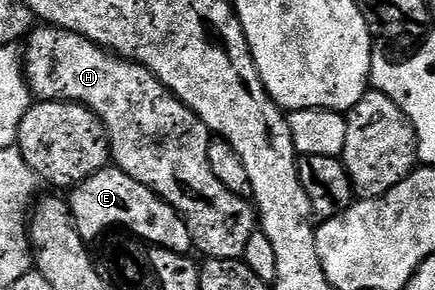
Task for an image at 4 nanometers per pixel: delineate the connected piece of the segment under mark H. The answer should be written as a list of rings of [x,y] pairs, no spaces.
[[[40,24],[27,35],[27,42],[28,47],[25,45],[22,50],[22,69],[29,91],[40,100],[79,102],[81,106],[88,107],[104,125],[111,161],[121,172],[151,188],[183,216],[197,251],[201,250],[208,258],[243,259],[246,240],[257,233],[258,214],[248,198],[234,196],[226,184],[214,176],[208,159],[210,131],[207,124],[144,67],[119,56],[110,56],[104,47],[83,38],[81,34]]]

